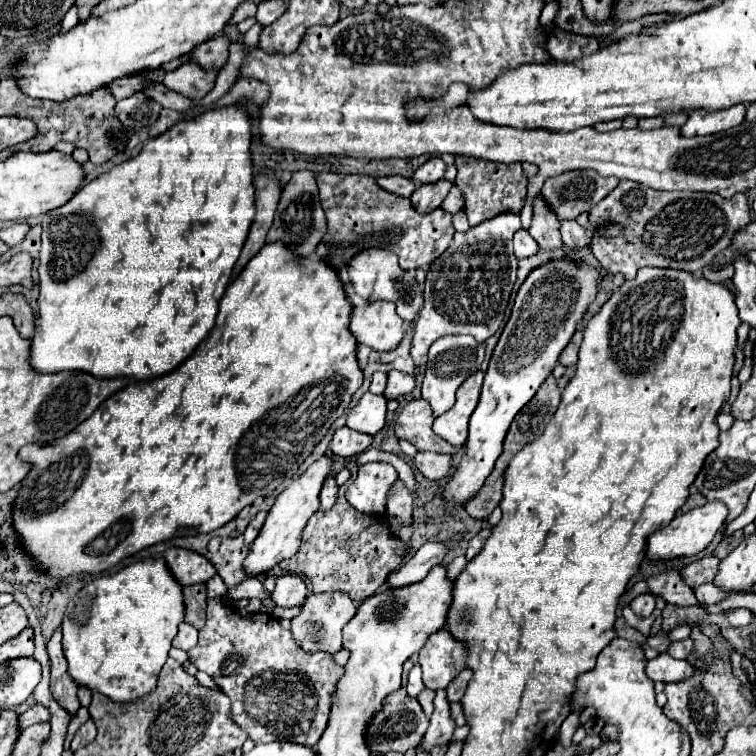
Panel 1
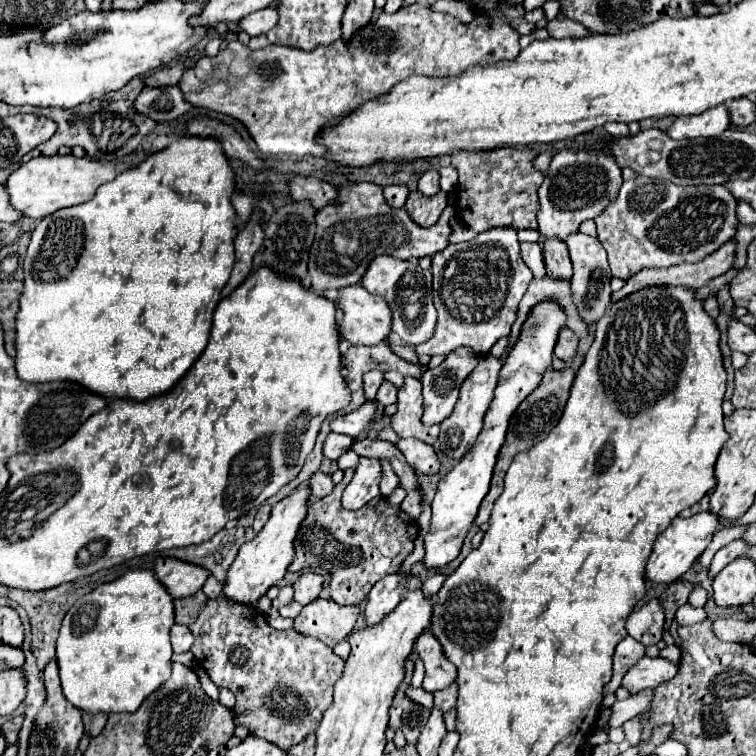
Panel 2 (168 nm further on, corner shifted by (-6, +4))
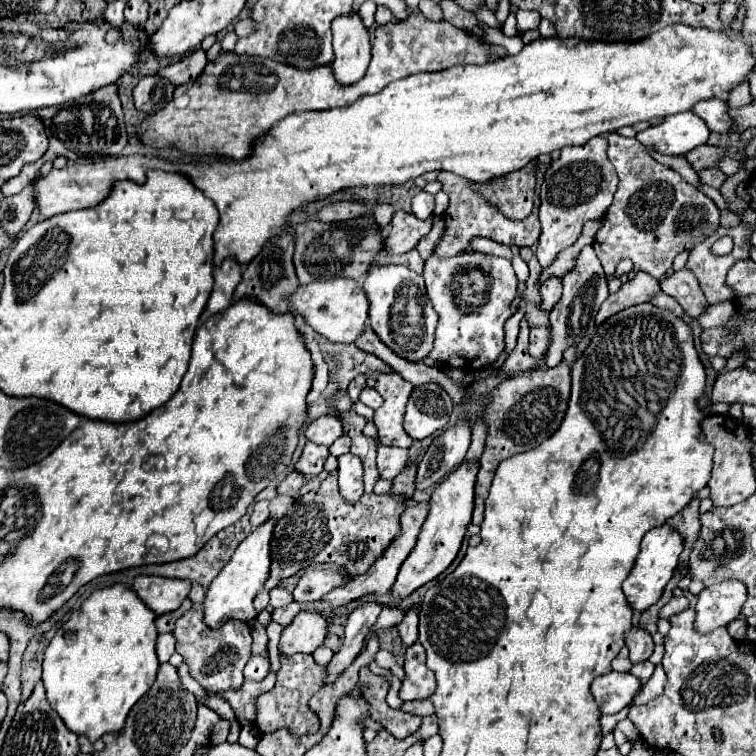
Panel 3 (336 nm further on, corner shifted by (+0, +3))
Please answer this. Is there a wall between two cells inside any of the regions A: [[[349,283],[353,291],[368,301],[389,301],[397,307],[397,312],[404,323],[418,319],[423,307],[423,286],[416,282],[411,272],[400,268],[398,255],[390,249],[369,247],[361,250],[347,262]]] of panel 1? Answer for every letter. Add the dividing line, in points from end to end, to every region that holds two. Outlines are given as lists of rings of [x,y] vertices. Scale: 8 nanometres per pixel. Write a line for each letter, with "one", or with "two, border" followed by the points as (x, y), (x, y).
A: one

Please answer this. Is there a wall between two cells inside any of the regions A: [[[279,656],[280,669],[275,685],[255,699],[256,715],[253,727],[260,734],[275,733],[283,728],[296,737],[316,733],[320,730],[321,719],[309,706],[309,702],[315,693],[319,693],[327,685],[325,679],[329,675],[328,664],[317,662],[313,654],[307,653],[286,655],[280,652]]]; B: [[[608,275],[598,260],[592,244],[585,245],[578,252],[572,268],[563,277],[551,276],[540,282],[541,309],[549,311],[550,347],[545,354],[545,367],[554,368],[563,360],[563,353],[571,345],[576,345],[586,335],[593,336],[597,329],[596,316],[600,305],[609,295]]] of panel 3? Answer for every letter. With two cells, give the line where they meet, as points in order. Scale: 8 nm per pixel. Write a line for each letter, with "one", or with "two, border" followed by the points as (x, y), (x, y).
A: one
B: two, border (561, 278), (562, 292), (550, 312)

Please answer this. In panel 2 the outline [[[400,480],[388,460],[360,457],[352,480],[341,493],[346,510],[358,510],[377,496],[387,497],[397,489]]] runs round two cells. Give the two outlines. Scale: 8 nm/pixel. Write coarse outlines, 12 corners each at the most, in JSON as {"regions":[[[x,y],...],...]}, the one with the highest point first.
{"regions":[[[360,457],[341,493],[346,510],[380,494],[379,459]],[[382,458],[380,494],[387,497],[397,489],[400,480],[388,460]]]}

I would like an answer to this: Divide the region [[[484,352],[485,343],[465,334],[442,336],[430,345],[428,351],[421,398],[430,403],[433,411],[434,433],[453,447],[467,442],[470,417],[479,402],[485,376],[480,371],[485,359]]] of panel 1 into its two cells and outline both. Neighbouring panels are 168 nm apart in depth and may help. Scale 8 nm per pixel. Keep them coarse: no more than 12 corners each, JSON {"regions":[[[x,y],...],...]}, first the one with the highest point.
{"regions":[[[465,334],[430,345],[421,398],[434,417],[481,370],[485,343]],[[485,373],[467,378],[454,406],[434,419],[434,433],[453,447],[467,442]]]}

